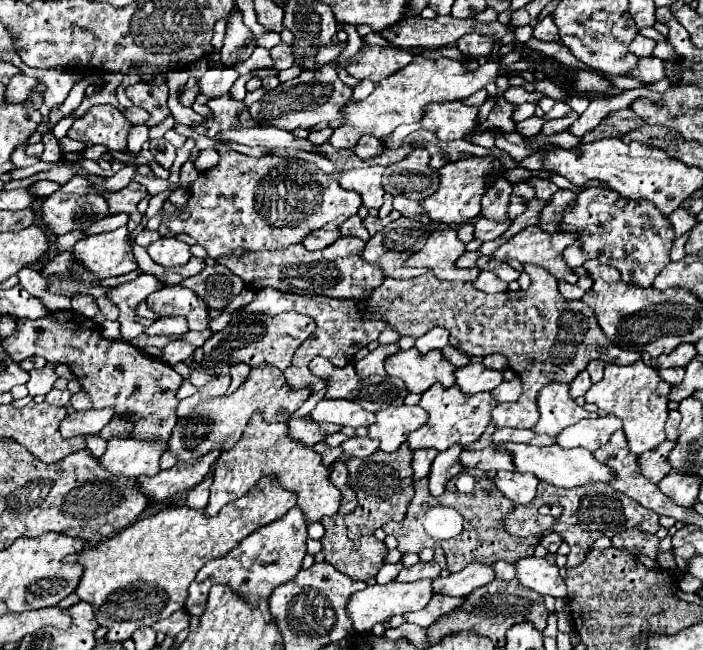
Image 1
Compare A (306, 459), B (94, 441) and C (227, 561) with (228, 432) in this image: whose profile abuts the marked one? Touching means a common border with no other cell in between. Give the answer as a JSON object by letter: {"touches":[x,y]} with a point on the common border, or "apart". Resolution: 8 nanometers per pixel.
{"A":{"touches":[247,423]},"B":"apart","C":"apart"}

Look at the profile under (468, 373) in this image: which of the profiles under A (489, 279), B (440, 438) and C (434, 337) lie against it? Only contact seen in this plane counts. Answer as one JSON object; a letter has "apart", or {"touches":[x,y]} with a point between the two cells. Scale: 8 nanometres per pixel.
{"A":"apart","B":{"touches":[470,394]},"C":"apart"}

